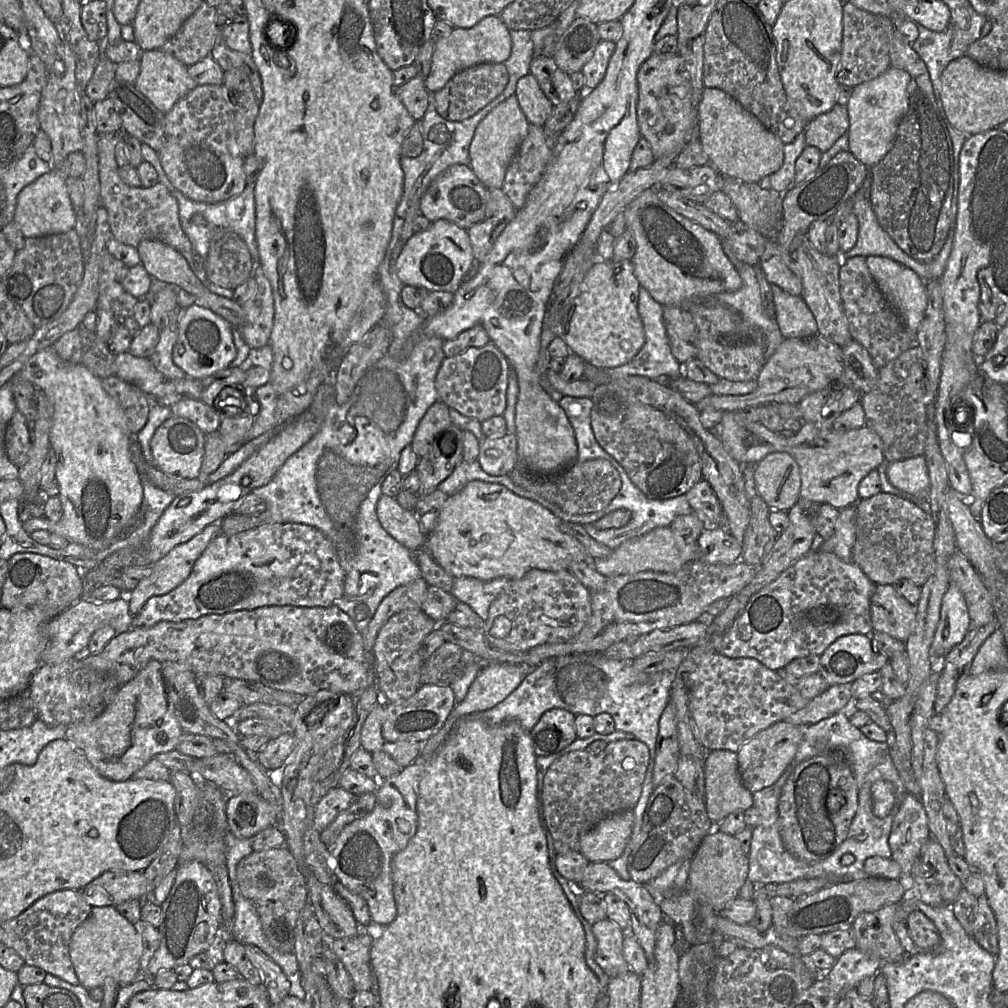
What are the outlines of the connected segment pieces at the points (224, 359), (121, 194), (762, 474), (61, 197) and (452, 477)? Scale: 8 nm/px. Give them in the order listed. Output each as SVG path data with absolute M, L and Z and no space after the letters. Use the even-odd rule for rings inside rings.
M192 304L184 309L178 322L178 338L172 352L172 360L181 368L186 377L201 380L215 372L227 368L236 357L236 348L232 336L233 327L221 316L211 310Z
M123 132L99 134L97 143L100 200L108 213L111 236L133 247L137 247L142 240L149 239L161 241L180 253L193 252L191 242L180 224L177 200L166 186L158 182L152 187L131 187L121 180L115 156L115 146L120 138L123 138Z
M786 452L771 453L756 464L755 484L771 510L788 512L800 499L799 466Z
M82 151L68 155L60 168L53 168L34 182L24 187L17 197L14 222L25 238L35 238L66 233L74 229L76 211L66 187L66 178L81 178L85 171L85 157Z
M477 459L471 462L462 460L455 467L453 472L438 485L437 490L450 496L456 494L457 492L462 490L469 482L474 480L501 484L513 493L541 504L542 499L538 498L534 493L528 492L515 485L508 474L500 476L487 474L481 468Z

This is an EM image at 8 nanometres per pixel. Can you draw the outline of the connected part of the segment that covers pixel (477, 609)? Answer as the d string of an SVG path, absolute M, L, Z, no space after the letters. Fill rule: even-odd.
M460 577L454 580L450 594L457 602L463 602L485 621L492 602L509 583L505 577L483 581L472 577Z

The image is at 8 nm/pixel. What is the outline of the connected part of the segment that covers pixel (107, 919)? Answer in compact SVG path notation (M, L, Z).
M114 906L92 907L89 917L74 931L69 942L69 953L80 985L86 989L102 987L104 980L113 978L120 986L133 983L142 976L140 957L143 946L139 926L132 925Z

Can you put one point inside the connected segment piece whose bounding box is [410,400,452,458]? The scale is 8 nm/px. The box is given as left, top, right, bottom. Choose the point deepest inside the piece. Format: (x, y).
(437, 417)

